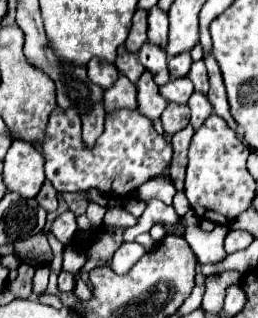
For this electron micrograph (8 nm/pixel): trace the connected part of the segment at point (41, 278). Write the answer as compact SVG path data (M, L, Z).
M40 266L36 268L32 283L33 294L38 295L46 291L49 281L49 275L49 266Z

